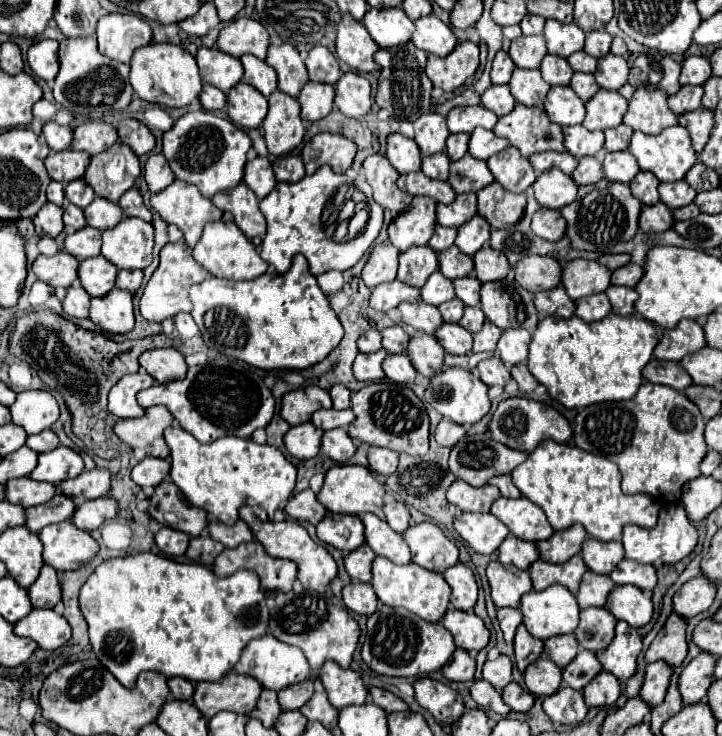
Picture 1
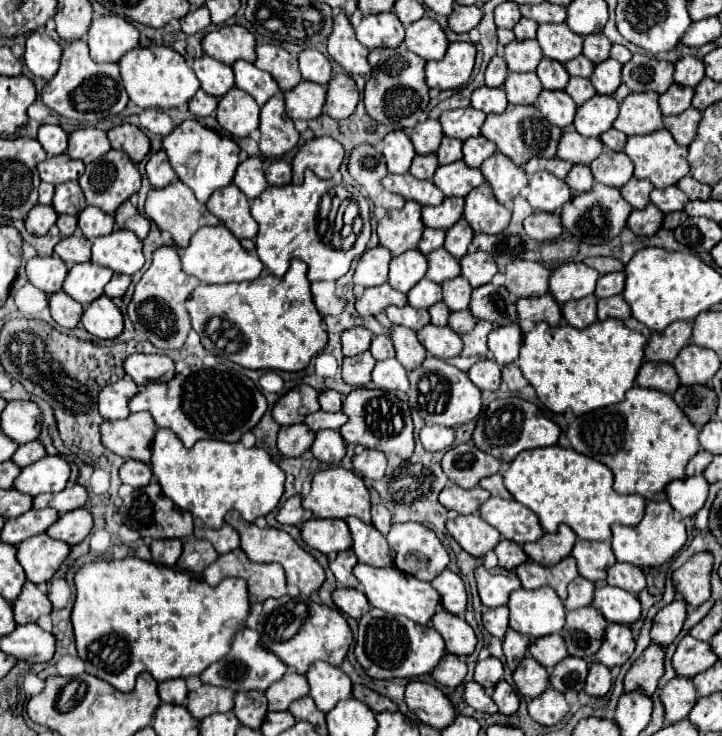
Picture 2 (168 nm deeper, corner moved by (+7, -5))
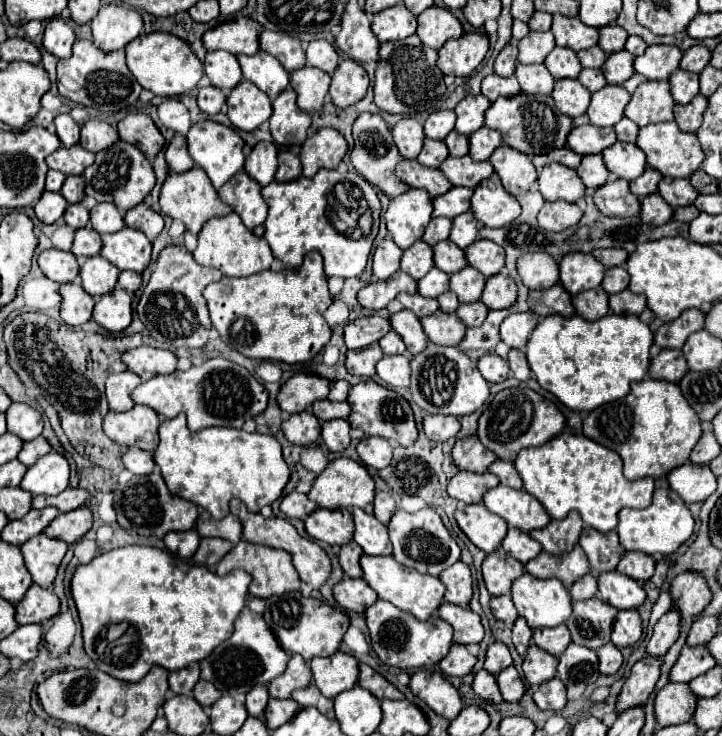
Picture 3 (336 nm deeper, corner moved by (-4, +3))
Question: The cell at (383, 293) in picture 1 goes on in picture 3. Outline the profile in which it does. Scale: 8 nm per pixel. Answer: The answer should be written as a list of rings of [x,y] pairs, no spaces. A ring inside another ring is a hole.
[[[398,271],[384,281],[376,281],[376,283],[366,285],[364,289],[360,289],[358,291],[358,303],[362,307],[368,307],[368,309],[382,309],[392,299],[396,299],[396,295],[400,291],[416,293],[416,281],[410,275],[406,275],[404,271]]]

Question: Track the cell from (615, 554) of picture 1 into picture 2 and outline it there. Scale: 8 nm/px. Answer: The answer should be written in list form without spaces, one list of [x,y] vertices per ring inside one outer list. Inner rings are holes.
[[[577,539],[577,541],[579,543],[573,545],[571,555],[577,561],[579,575],[589,579],[589,581],[593,581],[593,583],[605,579],[605,573],[617,561],[613,551],[611,551],[611,543],[609,541],[585,543],[583,539]]]

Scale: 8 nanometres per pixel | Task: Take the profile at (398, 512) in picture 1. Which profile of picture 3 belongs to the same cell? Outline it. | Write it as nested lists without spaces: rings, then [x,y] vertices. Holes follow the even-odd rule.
[[[378,491],[376,499],[374,499],[374,515],[376,515],[376,519],[386,525],[392,519],[394,511],[396,511],[396,503],[394,503],[392,495],[386,493],[386,491]]]

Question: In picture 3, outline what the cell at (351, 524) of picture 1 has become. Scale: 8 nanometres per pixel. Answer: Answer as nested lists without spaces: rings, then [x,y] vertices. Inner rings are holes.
[[[318,507],[306,519],[306,533],[312,539],[326,541],[330,545],[344,545],[352,541],[352,513],[348,509],[322,509]]]

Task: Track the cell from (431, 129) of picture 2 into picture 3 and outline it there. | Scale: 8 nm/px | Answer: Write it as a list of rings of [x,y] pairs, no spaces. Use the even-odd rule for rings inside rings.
[[[436,111],[424,123],[424,133],[428,139],[444,139],[454,129],[454,111]]]

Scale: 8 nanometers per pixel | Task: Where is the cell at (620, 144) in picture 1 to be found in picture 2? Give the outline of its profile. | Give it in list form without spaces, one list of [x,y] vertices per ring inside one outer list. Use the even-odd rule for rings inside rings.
[[[609,129],[601,135],[601,141],[607,145],[607,149],[611,151],[623,151],[625,143],[627,143],[627,135],[617,131],[617,129]]]

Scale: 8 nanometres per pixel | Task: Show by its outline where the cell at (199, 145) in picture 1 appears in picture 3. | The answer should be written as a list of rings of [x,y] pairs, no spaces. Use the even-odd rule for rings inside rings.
[[[198,121],[190,127],[188,135],[188,153],[194,159],[194,163],[206,171],[208,179],[212,181],[214,189],[220,189],[230,177],[234,177],[244,167],[244,141],[242,137],[226,125],[220,125],[216,121]]]

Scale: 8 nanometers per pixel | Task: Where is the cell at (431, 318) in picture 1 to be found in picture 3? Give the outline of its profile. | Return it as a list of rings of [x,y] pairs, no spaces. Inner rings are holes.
[[[400,293],[398,297],[396,297],[402,305],[404,305],[404,309],[410,309],[416,317],[428,317],[428,315],[432,315],[432,313],[436,313],[438,311],[438,301],[436,299],[428,299],[428,297],[422,297],[422,295],[418,295],[418,293],[414,293],[414,295],[408,295],[408,293]]]

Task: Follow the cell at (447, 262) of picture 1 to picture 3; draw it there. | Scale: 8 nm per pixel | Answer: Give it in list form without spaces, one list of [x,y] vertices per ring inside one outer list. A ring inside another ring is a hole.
[[[440,241],[434,245],[434,265],[450,275],[466,267],[466,255],[452,241]]]

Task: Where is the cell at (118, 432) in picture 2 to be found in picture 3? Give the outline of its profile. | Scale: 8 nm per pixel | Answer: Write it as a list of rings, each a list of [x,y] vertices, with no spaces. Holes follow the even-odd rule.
[[[134,405],[134,409],[126,413],[110,411],[104,417],[104,433],[112,441],[126,447],[138,445],[140,449],[150,453],[156,451],[158,429],[160,429],[160,415],[146,405]]]

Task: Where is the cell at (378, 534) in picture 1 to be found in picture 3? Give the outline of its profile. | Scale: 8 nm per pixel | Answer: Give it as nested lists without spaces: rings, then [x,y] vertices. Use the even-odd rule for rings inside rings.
[[[354,507],[352,509],[356,531],[354,541],[364,549],[366,555],[390,555],[392,543],[388,539],[388,529],[384,523],[380,523],[374,515],[368,515],[366,511]]]

